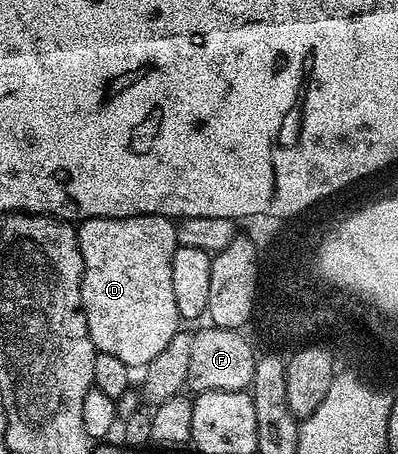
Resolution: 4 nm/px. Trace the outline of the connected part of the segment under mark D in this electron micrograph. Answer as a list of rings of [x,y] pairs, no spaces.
[[[142,214],[141,216],[129,216],[128,218],[85,218],[78,223],[79,247],[83,257],[81,300],[83,301],[83,311],[85,312],[85,320],[89,328],[89,336],[93,340],[98,353],[117,356],[117,360],[121,360],[125,365],[132,368],[146,368],[153,360],[153,356],[158,356],[167,347],[169,340],[173,340],[173,336],[180,333],[181,326],[179,325],[181,325],[181,319],[173,296],[173,252],[177,245],[175,228],[176,223],[172,219],[162,218],[156,214]]]

